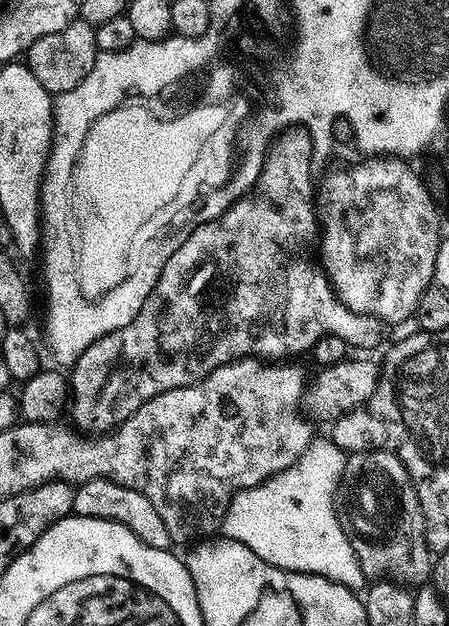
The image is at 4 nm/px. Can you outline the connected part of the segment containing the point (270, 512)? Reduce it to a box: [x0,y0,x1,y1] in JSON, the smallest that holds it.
[221,440,368,594]

